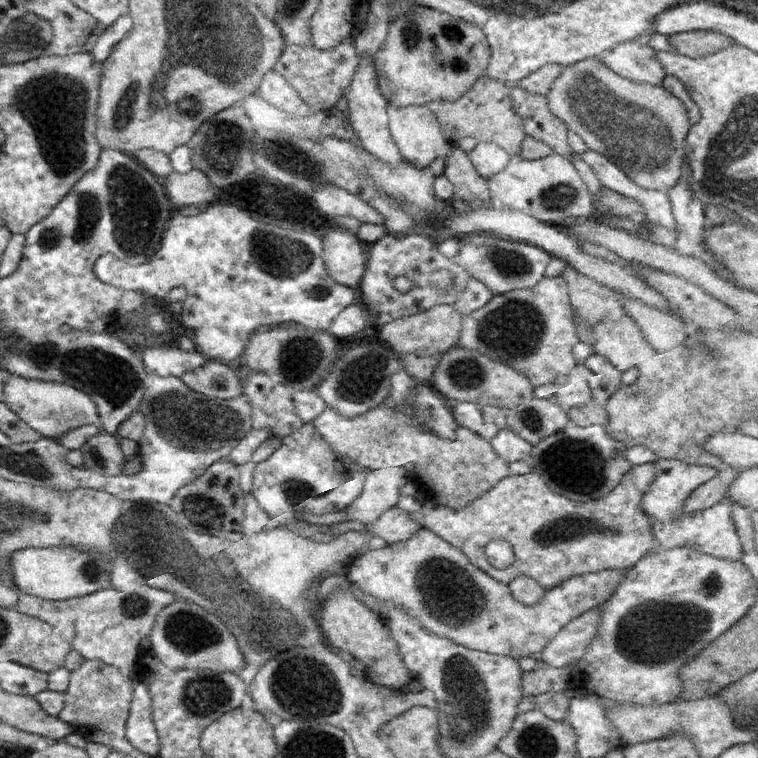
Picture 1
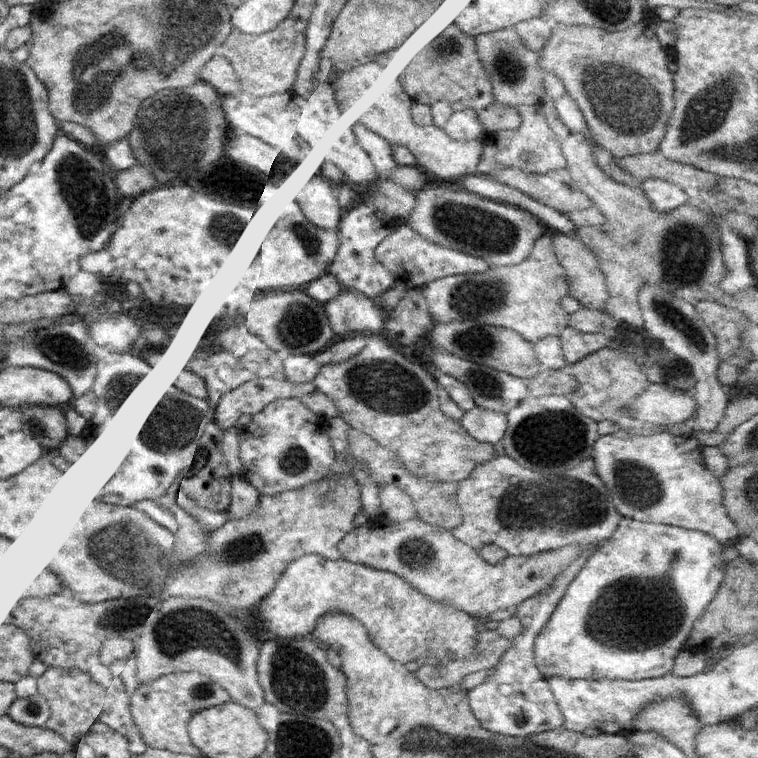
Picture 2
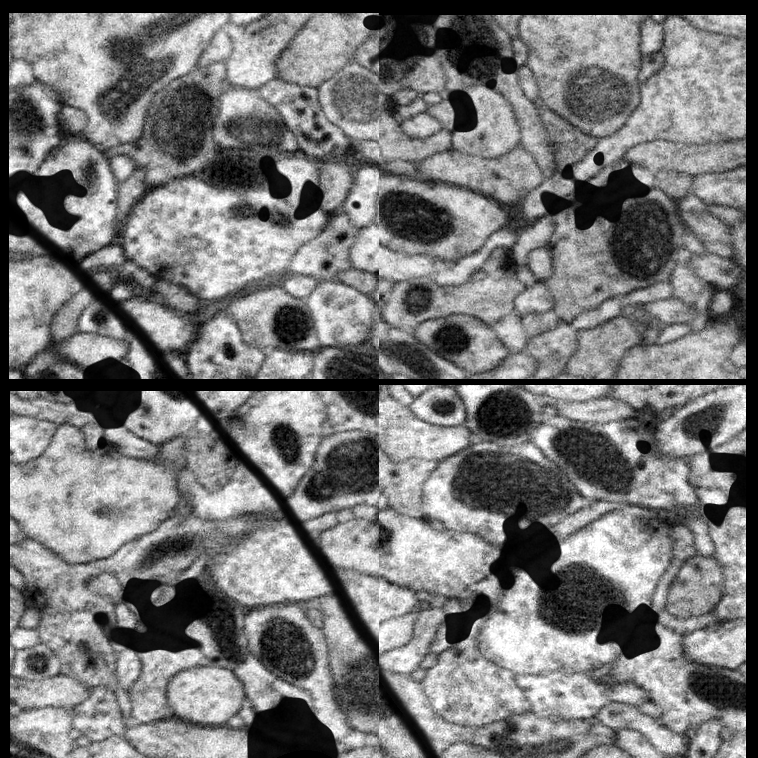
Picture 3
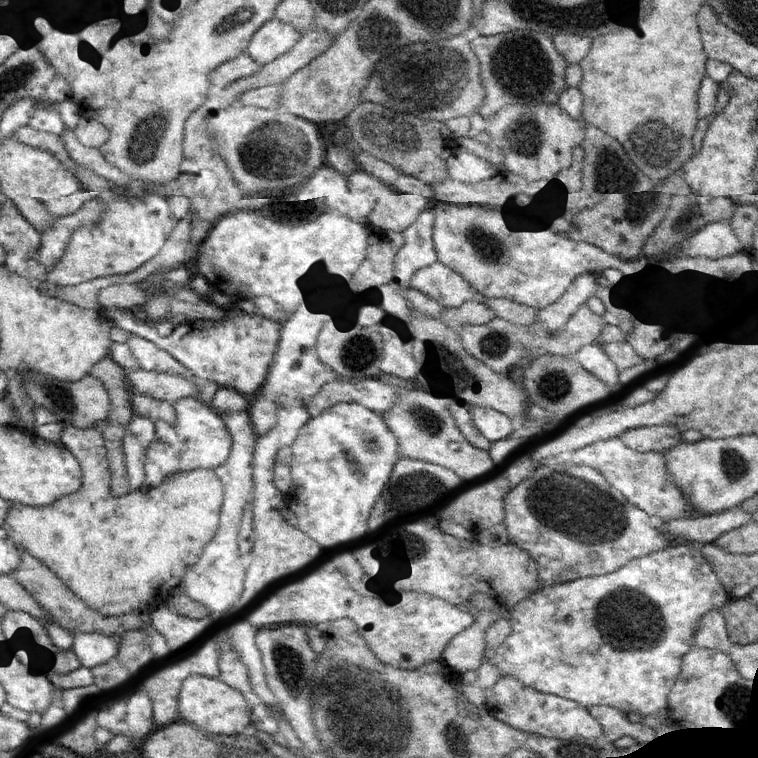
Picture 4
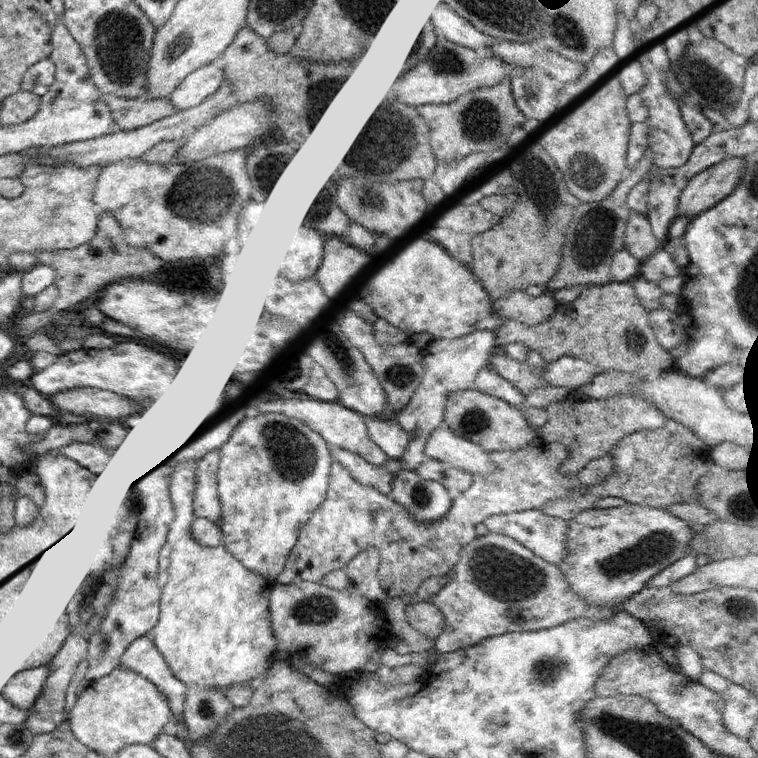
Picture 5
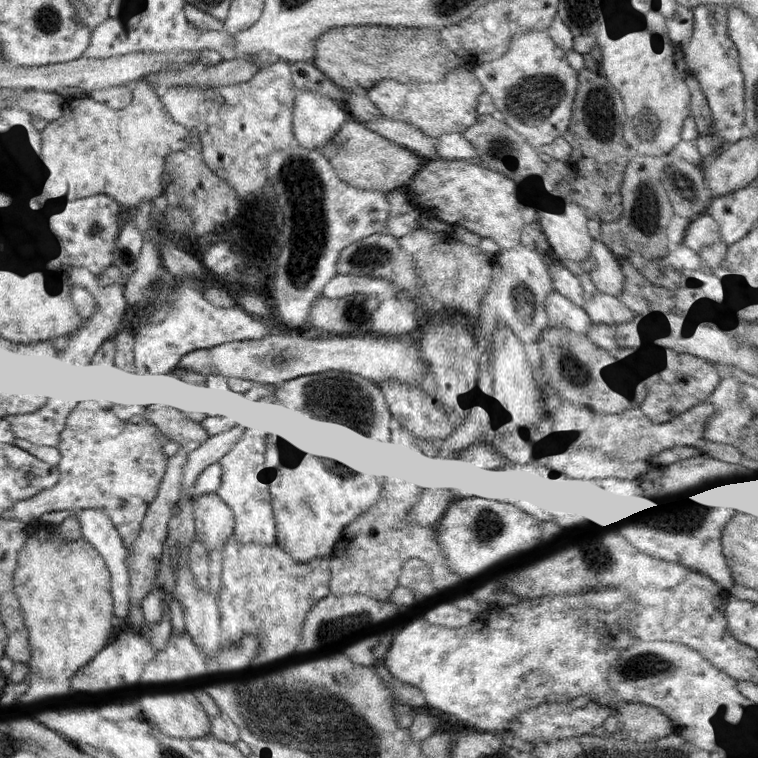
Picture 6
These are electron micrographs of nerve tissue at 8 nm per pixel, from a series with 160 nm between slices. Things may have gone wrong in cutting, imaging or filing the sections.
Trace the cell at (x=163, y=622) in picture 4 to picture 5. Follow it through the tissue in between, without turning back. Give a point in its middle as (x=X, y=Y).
(x=142, y=657)

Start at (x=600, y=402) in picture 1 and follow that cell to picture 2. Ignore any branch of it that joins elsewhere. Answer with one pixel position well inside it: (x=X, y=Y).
(x=575, y=345)

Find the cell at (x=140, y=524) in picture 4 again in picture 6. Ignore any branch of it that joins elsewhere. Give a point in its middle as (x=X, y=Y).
(x=67, y=594)

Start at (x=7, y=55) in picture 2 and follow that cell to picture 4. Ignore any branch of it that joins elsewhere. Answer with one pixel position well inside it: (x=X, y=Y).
(x=33, y=179)

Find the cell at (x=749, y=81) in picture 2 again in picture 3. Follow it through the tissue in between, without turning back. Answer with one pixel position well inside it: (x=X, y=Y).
(x=714, y=89)

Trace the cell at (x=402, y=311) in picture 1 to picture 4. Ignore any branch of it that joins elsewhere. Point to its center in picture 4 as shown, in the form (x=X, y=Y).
(x=297, y=374)

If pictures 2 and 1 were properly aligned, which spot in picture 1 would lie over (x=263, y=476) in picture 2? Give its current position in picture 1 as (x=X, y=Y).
(x=271, y=507)

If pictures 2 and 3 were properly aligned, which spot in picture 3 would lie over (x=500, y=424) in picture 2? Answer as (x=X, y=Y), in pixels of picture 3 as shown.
(x=460, y=407)

